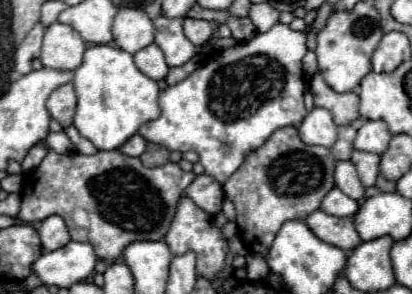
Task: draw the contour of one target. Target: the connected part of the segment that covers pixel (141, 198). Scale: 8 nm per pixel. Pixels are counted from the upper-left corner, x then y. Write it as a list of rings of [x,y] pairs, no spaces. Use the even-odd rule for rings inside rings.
[[[48,150],[42,164],[28,172],[26,178],[34,180],[24,182],[18,220],[30,224],[58,214],[66,222],[74,242],[88,242],[94,246],[100,260],[114,262],[130,242],[162,240],[166,236],[176,212],[176,202],[196,174],[180,170],[174,162],[158,168],[144,168],[138,158],[124,156],[118,150],[96,152],[92,156],[80,152],[58,154]],[[76,210],[86,212],[86,226],[76,224]]]

